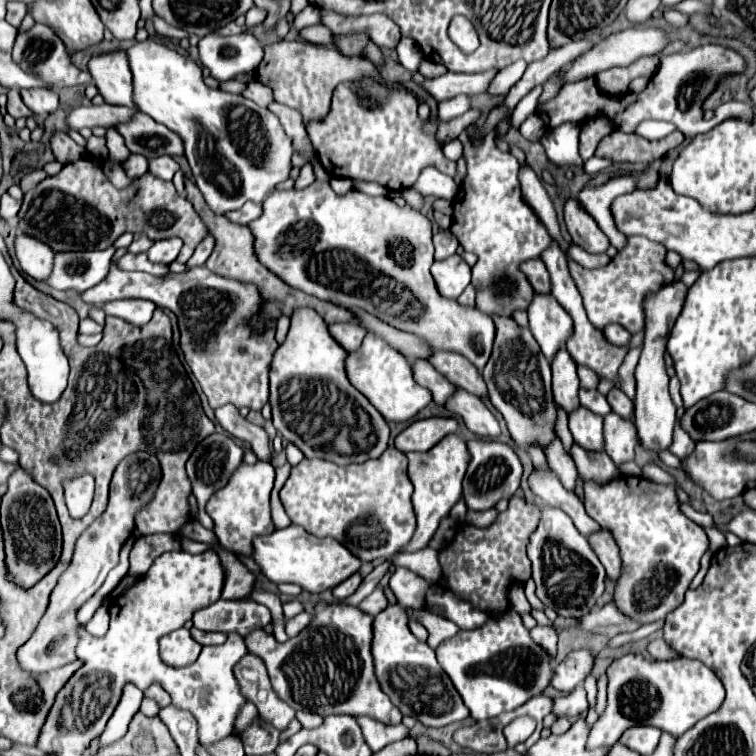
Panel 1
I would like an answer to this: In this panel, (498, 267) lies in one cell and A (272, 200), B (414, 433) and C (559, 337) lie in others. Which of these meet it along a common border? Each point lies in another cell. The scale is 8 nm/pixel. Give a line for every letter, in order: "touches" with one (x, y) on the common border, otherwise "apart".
A: touches (483, 311)
B: apart
C: touches (530, 302)

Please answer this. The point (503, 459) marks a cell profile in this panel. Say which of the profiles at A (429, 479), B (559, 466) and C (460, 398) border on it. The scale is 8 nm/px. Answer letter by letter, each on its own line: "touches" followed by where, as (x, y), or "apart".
A: touches (466, 468)
B: apart
C: touches (488, 440)

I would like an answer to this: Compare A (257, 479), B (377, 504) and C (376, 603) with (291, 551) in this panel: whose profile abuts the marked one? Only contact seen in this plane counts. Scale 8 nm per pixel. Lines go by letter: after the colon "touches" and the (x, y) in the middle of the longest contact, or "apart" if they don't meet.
A: touches (257, 536)
B: touches (329, 537)
C: apart

